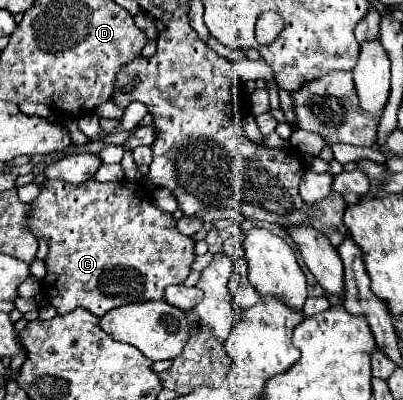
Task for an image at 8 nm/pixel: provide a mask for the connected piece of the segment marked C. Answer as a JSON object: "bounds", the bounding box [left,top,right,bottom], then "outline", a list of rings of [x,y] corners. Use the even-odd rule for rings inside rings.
{"bounds":[30,179,196,317],"outline":[[[128,179],[116,183],[86,181],[80,185],[44,181],[42,187],[44,191],[30,203],[34,215],[30,219],[30,229],[36,237],[44,237],[48,241],[42,291],[60,315],[70,313],[76,307],[84,307],[96,317],[102,317],[110,309],[128,303],[164,299],[164,289],[168,285],[180,285],[188,277],[196,257],[194,241],[176,229],[176,221],[170,213],[152,203],[152,197],[142,183]]]}

